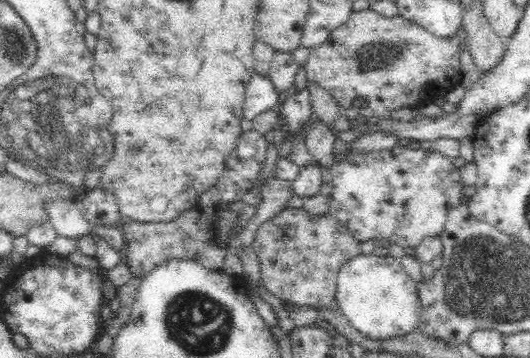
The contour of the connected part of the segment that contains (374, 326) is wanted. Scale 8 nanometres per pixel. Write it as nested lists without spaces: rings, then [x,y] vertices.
[[[360,254],[338,270],[335,303],[362,335],[382,339],[411,331],[420,315],[417,283],[408,275],[400,258]]]

